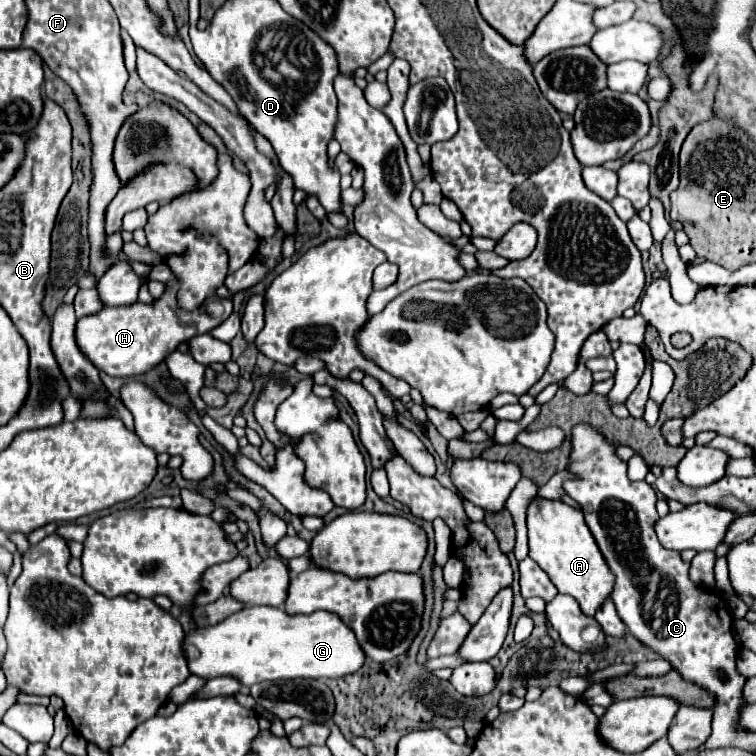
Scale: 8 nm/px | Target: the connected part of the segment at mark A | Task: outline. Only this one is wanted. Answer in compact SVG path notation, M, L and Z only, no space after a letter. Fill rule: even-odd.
M534 497L526 509L530 557L548 573L560 593L574 597L586 615L594 615L604 599L612 593L614 575L604 563L604 557L584 521L582 509L562 501Z

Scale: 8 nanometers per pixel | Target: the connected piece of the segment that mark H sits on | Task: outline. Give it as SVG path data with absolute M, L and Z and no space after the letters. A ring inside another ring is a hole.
M164 267L164 285L166 291L160 299L154 299L152 303L132 303L124 307L104 307L102 311L78 319L76 325L76 341L84 355L104 373L112 377L136 377L142 375L178 349L180 343L190 341L196 335L204 335L218 327L222 321L226 321L232 313L232 299L220 299L220 297L208 297L202 301L200 307L194 311L186 311L176 301L178 281L172 275L170 267Z

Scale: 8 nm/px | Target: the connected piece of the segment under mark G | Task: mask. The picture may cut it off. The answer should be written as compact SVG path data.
M244 607L222 623L196 629L186 635L184 651L194 675L210 679L232 675L244 687L276 679L340 679L358 671L366 653L358 645L354 631L330 611L310 615L288 615L280 607Z

